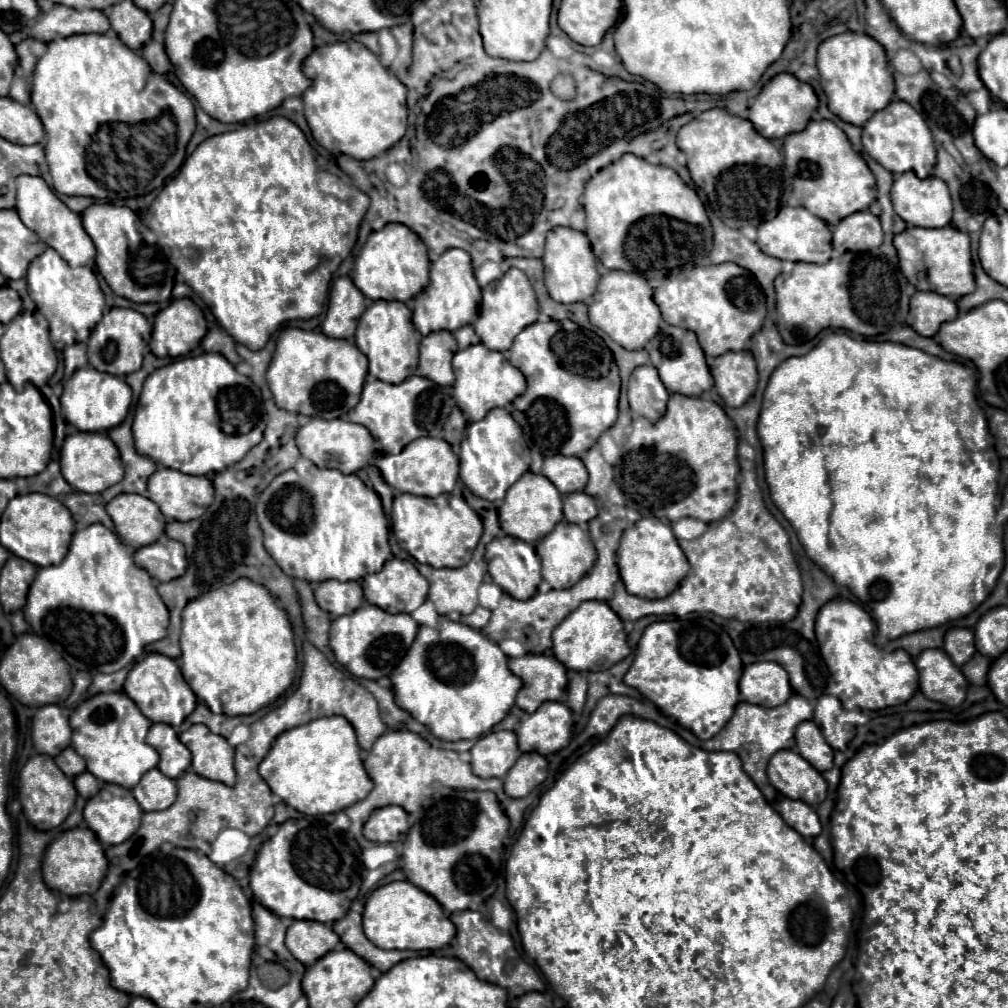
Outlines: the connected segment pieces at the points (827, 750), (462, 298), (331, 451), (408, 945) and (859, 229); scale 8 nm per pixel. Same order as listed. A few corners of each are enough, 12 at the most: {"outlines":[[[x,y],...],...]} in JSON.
{"outlines":[[[813,721],[795,733],[797,751],[817,769],[833,767],[833,749]],[[447,249],[415,297],[421,335],[475,323],[481,289],[469,253]],[[313,417],[297,447],[317,467],[355,473],[373,459],[357,423]],[[409,881],[377,887],[363,929],[379,949],[441,949],[445,909]],[[869,211],[845,217],[833,229],[833,249],[871,251],[883,241]]]}

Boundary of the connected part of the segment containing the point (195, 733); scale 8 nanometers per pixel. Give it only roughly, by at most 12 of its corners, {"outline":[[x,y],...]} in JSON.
{"outline":[[205,725],[179,735],[201,777],[235,783],[233,747]]}

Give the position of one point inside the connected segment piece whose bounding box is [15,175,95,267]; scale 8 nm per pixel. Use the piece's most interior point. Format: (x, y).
(38, 207)

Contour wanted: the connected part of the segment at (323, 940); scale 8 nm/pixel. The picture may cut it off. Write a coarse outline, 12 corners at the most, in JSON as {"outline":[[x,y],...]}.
{"outline":[[293,921],[287,949],[303,965],[339,945],[319,921]]}

